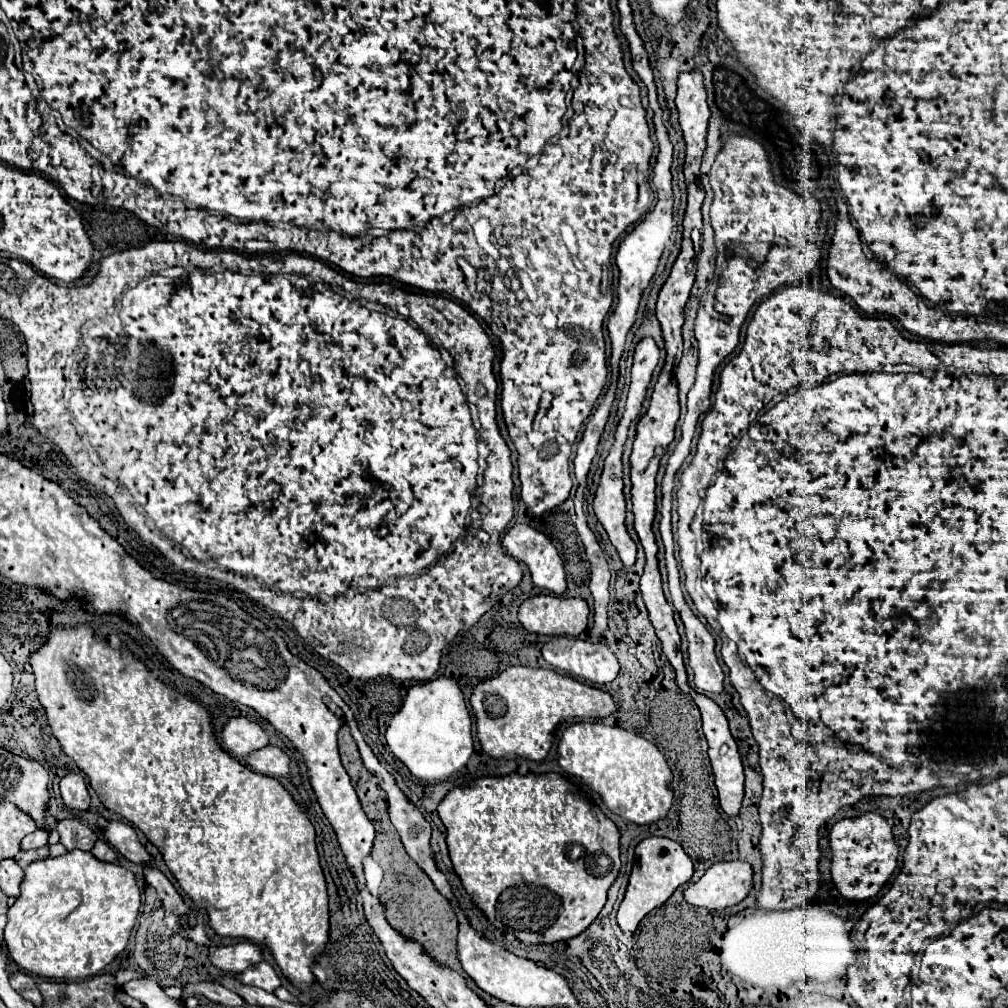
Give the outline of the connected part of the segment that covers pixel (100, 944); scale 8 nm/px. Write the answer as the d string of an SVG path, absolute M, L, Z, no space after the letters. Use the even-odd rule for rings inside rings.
M71 850L25 868L21 894L9 908L3 938L13 962L29 974L53 980L89 978L127 946L139 906L141 892L133 872L101 862L91 852Z

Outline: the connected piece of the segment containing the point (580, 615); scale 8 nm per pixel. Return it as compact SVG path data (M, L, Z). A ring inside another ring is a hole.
M537 594L519 606L519 622L535 634L579 636L587 628L589 606L583 598Z

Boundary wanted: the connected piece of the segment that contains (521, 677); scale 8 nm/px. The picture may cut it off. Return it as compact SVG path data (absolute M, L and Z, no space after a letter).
M509 666L499 676L479 682L469 702L475 712L477 736L485 754L493 758L515 754L529 760L543 760L547 756L559 724L573 718L607 718L617 710L613 696L595 686L547 668L529 666Z

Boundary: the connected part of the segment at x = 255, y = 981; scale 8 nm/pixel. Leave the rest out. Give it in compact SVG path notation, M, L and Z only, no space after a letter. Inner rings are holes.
M259 962L259 964L253 964L251 968L243 970L241 972L241 982L247 984L247 986L263 988L265 992L275 992L281 986L281 980L279 980L277 972L267 962Z

